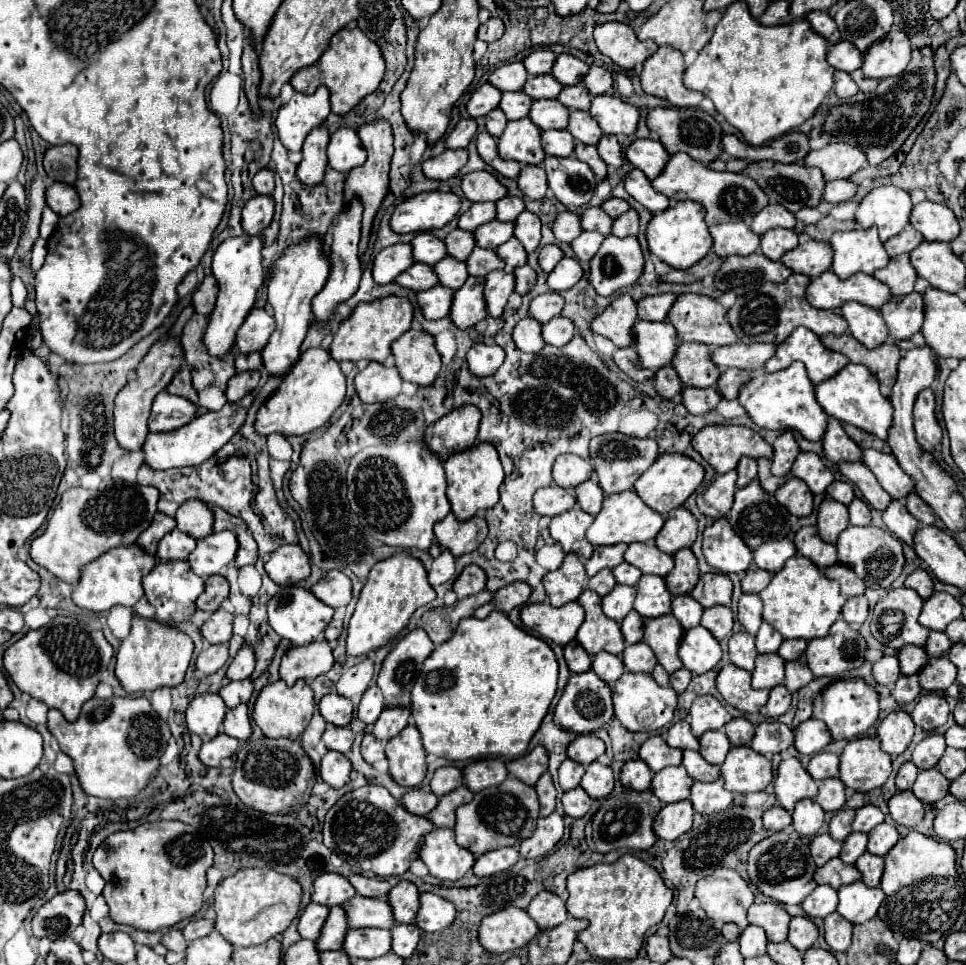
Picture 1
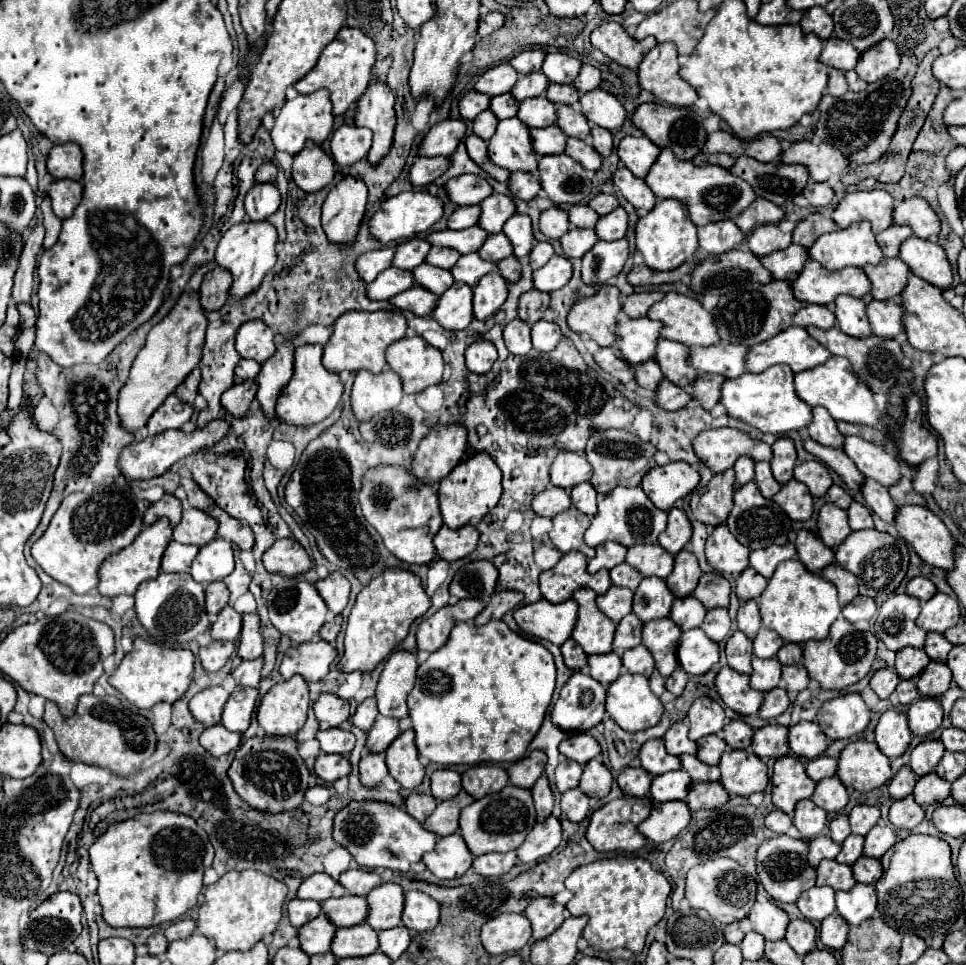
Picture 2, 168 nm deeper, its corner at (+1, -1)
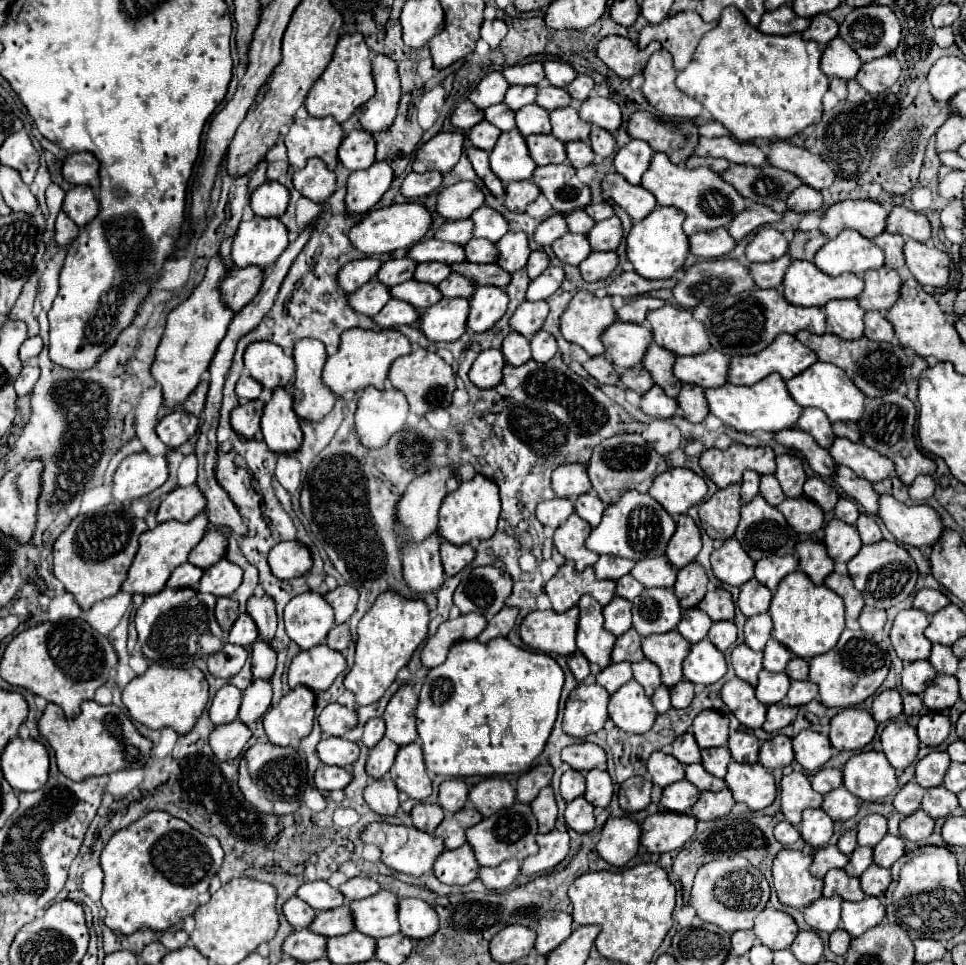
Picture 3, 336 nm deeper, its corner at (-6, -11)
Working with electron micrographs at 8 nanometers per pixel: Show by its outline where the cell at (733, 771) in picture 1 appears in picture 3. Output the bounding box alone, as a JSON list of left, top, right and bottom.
[727,762,777,812]

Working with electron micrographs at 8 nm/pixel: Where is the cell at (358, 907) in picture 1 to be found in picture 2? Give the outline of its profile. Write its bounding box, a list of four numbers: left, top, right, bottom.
[322,894,368,928]

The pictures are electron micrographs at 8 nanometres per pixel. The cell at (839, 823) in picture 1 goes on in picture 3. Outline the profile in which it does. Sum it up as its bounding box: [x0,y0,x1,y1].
[837,830,857,856]

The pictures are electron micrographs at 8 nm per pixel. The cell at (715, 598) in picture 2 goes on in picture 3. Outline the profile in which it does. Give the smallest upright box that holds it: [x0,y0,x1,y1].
[699,588,735,622]

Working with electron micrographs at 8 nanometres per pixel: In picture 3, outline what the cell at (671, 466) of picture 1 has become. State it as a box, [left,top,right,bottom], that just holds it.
[649,468,707,518]

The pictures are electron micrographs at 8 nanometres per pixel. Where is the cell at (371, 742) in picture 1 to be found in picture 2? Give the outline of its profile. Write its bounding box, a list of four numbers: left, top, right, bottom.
[360,752,388,788]

